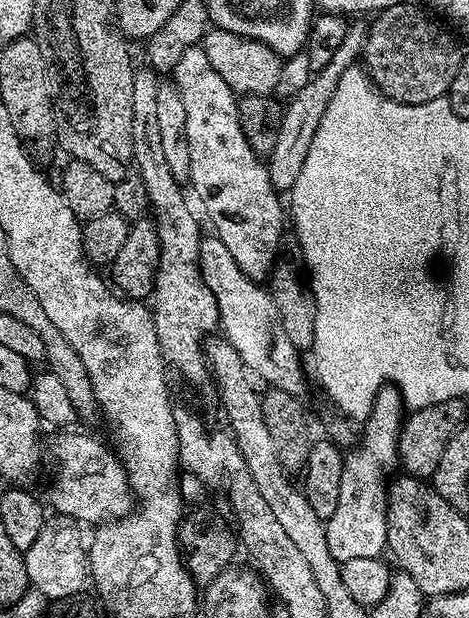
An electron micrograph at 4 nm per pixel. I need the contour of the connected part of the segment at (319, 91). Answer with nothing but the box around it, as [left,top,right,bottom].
[265,22,370,191]

